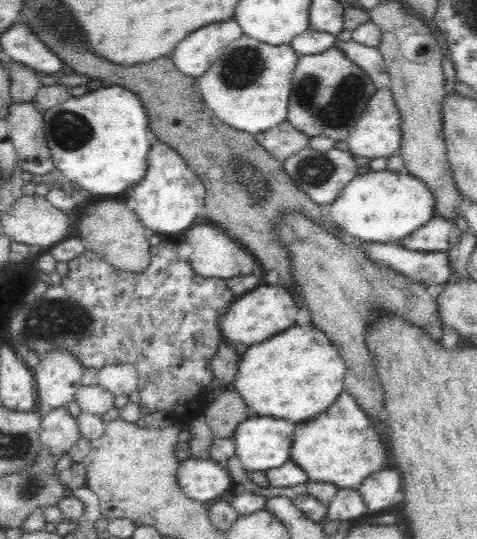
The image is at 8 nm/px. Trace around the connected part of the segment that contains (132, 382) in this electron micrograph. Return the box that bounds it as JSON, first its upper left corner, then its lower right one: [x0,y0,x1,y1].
[97,365,139,397]

